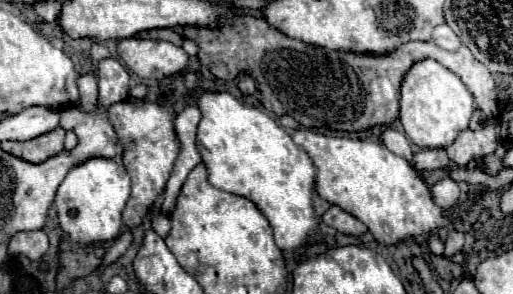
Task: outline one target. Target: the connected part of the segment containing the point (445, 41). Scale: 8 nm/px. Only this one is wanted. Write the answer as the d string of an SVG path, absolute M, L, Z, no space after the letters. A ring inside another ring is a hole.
M442 23L442 25L438 25L438 27L434 29L432 39L434 39L434 43L436 43L438 47L442 47L442 49L446 49L446 51L456 51L456 49L462 45L460 39L458 39L458 35L456 35L446 23Z

